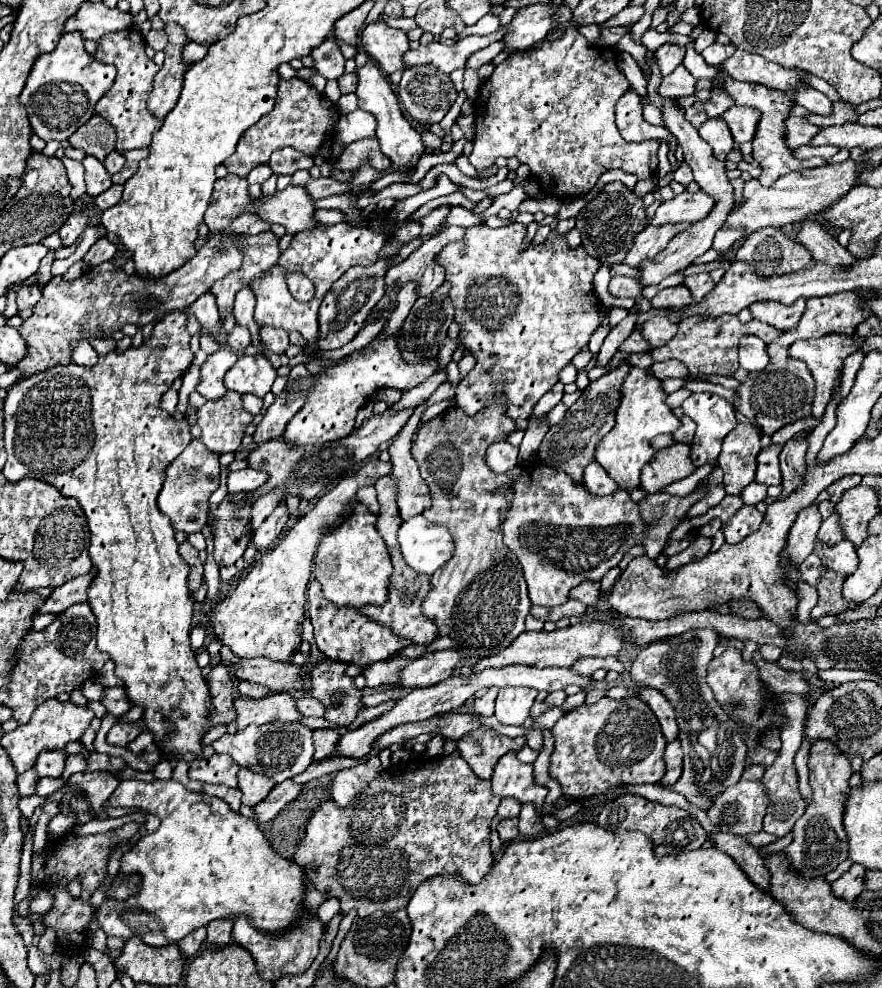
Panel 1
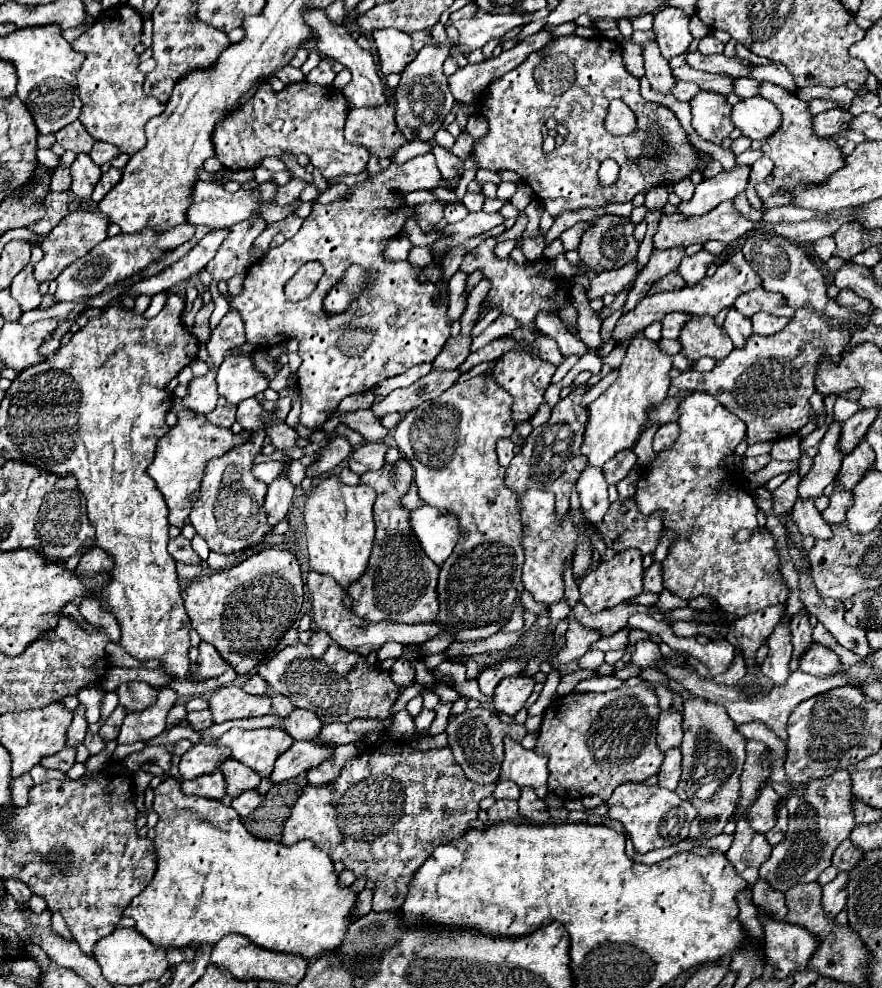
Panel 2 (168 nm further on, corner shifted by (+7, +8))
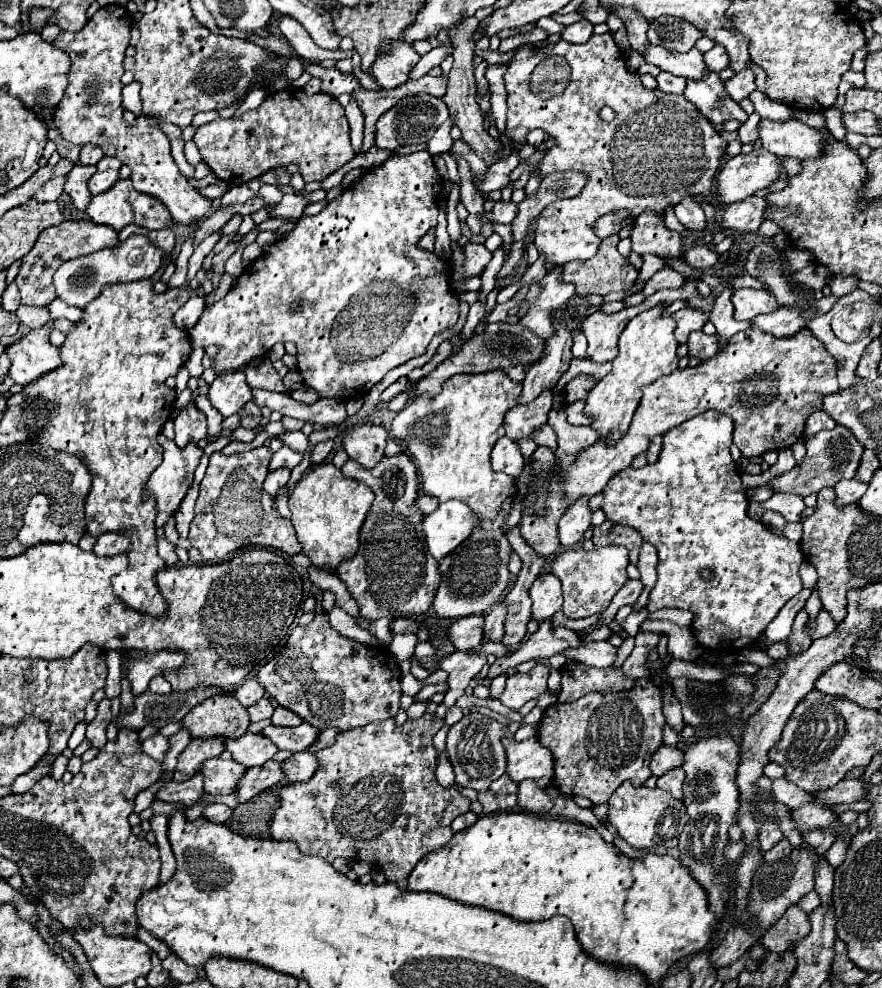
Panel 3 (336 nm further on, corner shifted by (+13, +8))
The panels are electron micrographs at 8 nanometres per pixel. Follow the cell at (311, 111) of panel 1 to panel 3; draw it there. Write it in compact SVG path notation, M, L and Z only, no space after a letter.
M296 86L268 94L258 108L248 110L242 118L218 118L202 124L194 142L210 170L230 186L250 182L286 164L298 164L306 182L320 182L354 158L348 120L340 102L326 92L310 96Z

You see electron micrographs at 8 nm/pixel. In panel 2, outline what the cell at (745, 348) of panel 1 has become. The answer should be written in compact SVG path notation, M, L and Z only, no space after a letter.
M730 308L730 310L728 310L722 328L724 328L726 334L732 338L732 342L734 342L736 348L738 348L738 346L744 346L746 338L752 334L752 322L750 322L750 318L742 316L736 308Z

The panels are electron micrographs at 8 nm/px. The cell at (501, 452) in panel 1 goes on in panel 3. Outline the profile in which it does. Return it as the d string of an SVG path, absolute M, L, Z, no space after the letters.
M502 436L496 442L490 458L492 458L492 470L510 474L512 478L518 478L522 468L524 468L524 458L522 458L522 452L520 452L518 444L512 442L506 436Z

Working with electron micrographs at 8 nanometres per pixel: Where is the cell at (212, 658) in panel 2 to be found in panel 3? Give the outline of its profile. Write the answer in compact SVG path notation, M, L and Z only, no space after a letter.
M156 652L156 654L146 654L138 660L128 662L128 680L132 684L132 694L142 694L148 688L148 682L164 674L166 670L180 670L186 666L186 654L184 652Z

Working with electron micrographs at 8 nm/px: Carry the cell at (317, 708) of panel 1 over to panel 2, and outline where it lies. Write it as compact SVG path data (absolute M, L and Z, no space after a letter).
M284 694L272 696L272 712L270 714L274 714L274 716L284 716L286 714L288 716L292 710L294 710L294 706Z

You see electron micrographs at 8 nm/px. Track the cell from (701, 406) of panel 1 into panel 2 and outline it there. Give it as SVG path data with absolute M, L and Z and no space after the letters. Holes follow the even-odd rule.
M696 392L696 394L686 396L684 402L680 402L678 426L680 426L680 434L678 434L676 442L674 442L668 450L662 450L662 452L656 456L656 460L652 462L652 466L646 468L646 472L642 474L642 478L640 478L638 484L636 484L636 494L634 494L634 500L636 500L636 504L638 504L638 510L640 510L644 516L650 516L650 514L654 514L654 512L662 512L664 528L668 528L668 530L674 532L674 542L672 542L672 546L670 546L670 550L668 550L666 560L662 562L662 566L664 566L664 588L670 590L672 594L684 598L684 600L692 600L692 598L696 598L696 596L710 596L710 598L714 598L714 600L718 602L718 606L720 606L726 614L736 614L738 618L742 618L742 616L746 616L746 614L752 614L752 612L758 612L758 610L762 610L762 608L766 608L766 606L774 606L774 604L786 602L786 600L788 600L788 594L790 594L790 588L786 586L786 582L784 582L784 578L782 578L782 572L780 572L780 564L782 564L782 562L780 562L780 556L778 556L776 540L774 540L774 536L766 529L761 530L758 527L758 522L756 522L758 506L756 506L756 502L754 502L754 496L752 496L750 492L743 490L745 488L742 484L742 474L738 476L738 474L726 470L726 466L724 466L726 456L732 454L734 448L736 448L736 446L742 442L742 438L746 436L746 426L744 426L744 422L742 422L738 416L734 416L732 412L728 412L726 408L722 408L720 402L716 402L716 398L712 398L712 396L708 396L708 394ZM742 528L746 528L748 532L752 533L751 538L742 543L736 542L736 540L734 540L734 535L738 530L742 530Z

